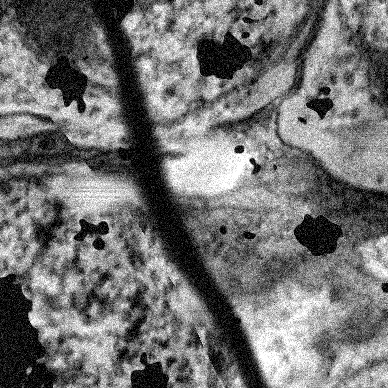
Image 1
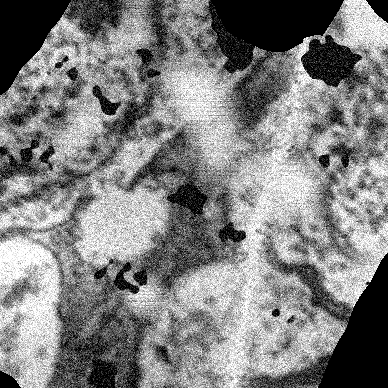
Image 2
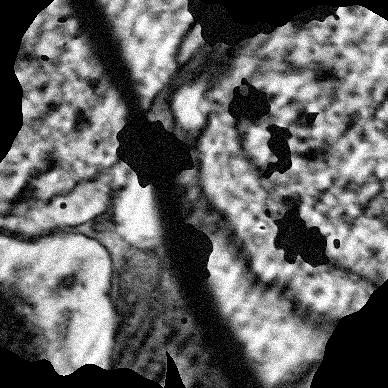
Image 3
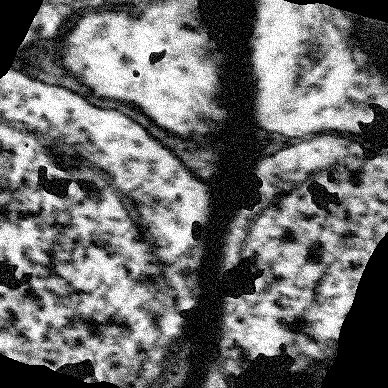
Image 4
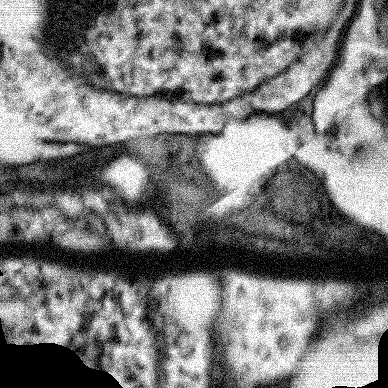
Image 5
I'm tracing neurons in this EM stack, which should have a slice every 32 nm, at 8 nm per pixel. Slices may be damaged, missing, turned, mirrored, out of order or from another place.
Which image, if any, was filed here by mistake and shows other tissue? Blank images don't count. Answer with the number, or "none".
none

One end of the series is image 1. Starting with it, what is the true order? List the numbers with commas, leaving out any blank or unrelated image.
1, 4, 5, 3, 2

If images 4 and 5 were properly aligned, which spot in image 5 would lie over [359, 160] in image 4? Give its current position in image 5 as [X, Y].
[316, 40]

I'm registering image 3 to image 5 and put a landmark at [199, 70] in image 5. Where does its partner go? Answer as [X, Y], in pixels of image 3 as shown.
[102, 123]

